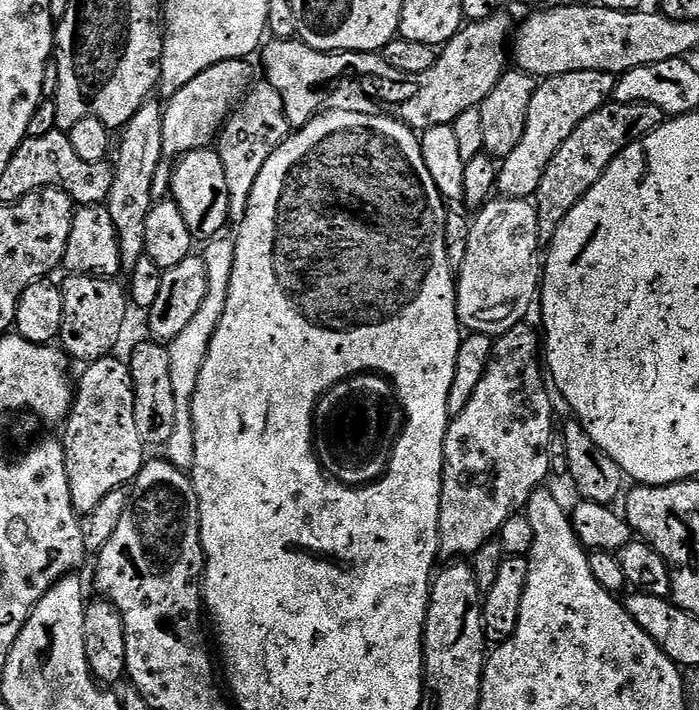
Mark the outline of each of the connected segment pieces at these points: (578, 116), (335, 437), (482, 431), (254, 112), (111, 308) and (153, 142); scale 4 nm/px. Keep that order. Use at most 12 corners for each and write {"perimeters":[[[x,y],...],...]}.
{"perimeters":[[[611,72],[541,79],[507,195],[535,197],[562,142],[615,93]],[[368,374],[316,405],[314,447],[341,484],[391,460],[404,421],[391,383]],[[528,322],[444,439],[440,556],[471,558],[552,467]],[[253,83],[218,137],[230,220],[289,135],[282,94]],[[67,277],[58,340],[73,361],[113,355],[130,296],[116,278]],[[143,104],[122,129],[106,207],[124,268],[146,250],[164,108]]]}

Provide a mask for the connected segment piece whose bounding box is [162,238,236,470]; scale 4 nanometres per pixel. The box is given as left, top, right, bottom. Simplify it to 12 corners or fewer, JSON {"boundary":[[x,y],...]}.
{"boundary":[[235,243],[203,245],[206,299],[168,345],[178,418],[163,455],[194,466],[192,399],[226,310]]}

